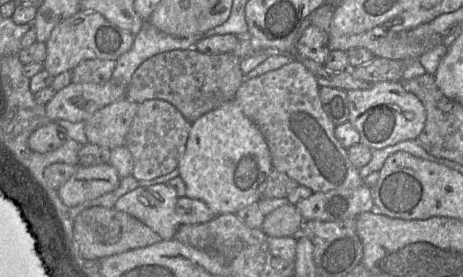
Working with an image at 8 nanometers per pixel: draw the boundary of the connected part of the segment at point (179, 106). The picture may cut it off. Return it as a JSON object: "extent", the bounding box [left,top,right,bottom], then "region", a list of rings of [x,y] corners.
{"extent":[125,48,246,123],"region":[[[195,48],[160,53],[137,67],[126,88],[125,97],[137,104],[146,100],[166,101],[193,123],[204,114],[235,100],[239,87],[246,80],[240,61],[232,53],[204,54]]]}

